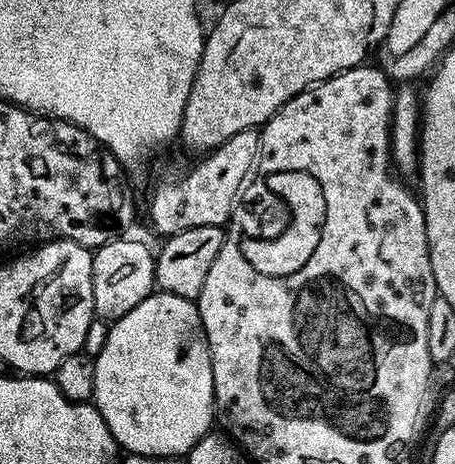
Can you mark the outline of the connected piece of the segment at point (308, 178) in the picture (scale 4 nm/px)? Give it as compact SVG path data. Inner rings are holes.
M295 173L275 175L271 179L271 185L279 185L279 187L273 187L269 199L277 199L277 191L281 191L279 195L283 197L283 203L287 201L289 207L291 207L291 209L285 209L285 213L277 211L277 215L269 215L269 222L273 223L270 232L273 235L283 237L283 239L257 243L257 235L255 235L255 243L253 243L253 235L247 235L245 253L249 255L249 259L259 269L263 269L267 273L285 273L285 271L291 271L291 269L299 267L305 261L305 257L309 255L309 251L313 249L315 239L325 235L325 227L329 223L329 205L327 205L325 189L309 173L307 175L295 175ZM285 223L291 223L291 225L285 225Z

